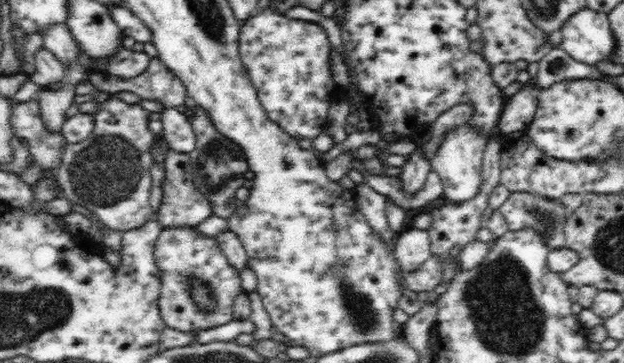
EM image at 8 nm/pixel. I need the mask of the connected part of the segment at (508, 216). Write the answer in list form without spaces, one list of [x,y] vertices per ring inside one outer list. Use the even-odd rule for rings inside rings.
[[[515,190],[498,207],[511,231],[534,229],[551,249],[565,248],[565,224],[569,211],[559,199]]]

